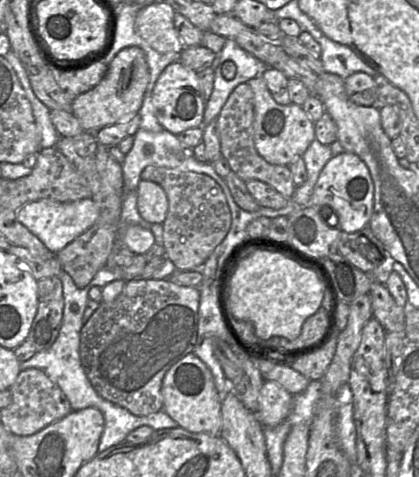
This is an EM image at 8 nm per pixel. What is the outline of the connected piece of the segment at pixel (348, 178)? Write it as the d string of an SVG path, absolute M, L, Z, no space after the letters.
M343 152L333 156L321 170L308 206L328 205L338 216L339 229L359 232L368 226L373 213L374 185L366 164L356 154Z

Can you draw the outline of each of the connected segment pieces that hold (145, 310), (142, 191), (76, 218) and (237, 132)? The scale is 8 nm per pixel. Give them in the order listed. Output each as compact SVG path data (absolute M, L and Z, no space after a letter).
M132 279L126 281L120 295L111 302L101 302L98 309L80 331L80 359L84 371L96 392L104 399L117 404L136 416L148 416L163 410L162 381L167 371L179 360L193 353L198 336L198 309L200 291L198 287L181 286L169 279Z
M140 180L136 190L140 216L152 224L163 223L168 211L168 198L164 189L155 182Z
M91 198L71 202L41 199L24 204L16 211L16 217L52 253L56 254L95 224L99 217L99 207Z
M239 84L229 95L227 101L222 107L217 117L217 128L220 139L220 148L222 156L228 161L230 169L236 173L242 180L259 180L262 181L280 192L286 199L292 198L296 186L293 181L292 174L288 166L274 165L265 161L257 152L254 146L254 105L253 92L249 84Z

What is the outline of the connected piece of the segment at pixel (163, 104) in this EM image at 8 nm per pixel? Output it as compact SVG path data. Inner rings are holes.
M179 61L169 64L161 72L154 85L152 104L159 124L176 136L186 129L202 127L206 101L197 72L184 66Z

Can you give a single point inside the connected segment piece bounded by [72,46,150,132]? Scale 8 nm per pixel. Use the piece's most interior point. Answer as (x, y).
(119, 95)

